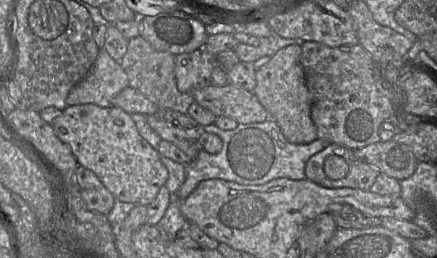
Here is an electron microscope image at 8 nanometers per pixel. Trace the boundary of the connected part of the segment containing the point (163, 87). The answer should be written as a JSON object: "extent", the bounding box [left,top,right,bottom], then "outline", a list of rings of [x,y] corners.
{"extent":[120,35,195,113],"outline":[[[141,35],[128,41],[127,51],[120,64],[128,77],[129,86],[156,104],[160,113],[168,110],[187,113],[189,105],[195,102],[191,93],[182,93],[178,90],[175,78],[175,55],[155,49]]]}

